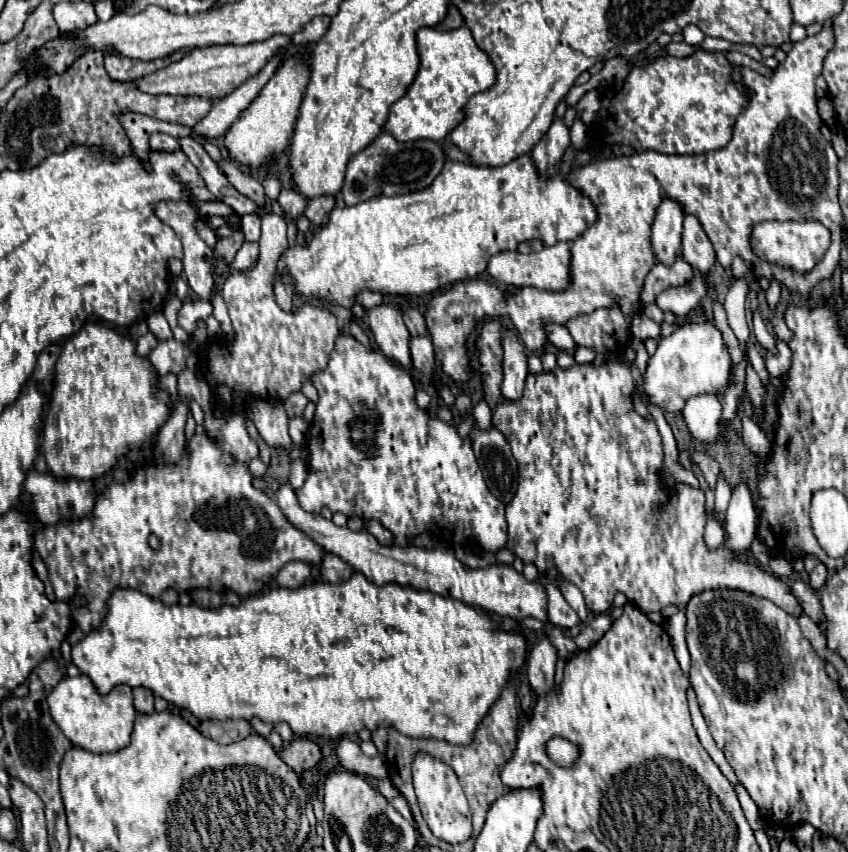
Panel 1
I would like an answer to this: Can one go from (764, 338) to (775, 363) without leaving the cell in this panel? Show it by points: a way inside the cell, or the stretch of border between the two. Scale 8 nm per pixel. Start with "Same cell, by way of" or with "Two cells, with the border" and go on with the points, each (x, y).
Two cells, with the border (758, 344), (762, 345), (768, 352), (776, 355), (778, 354), (776, 348), (777, 340)

